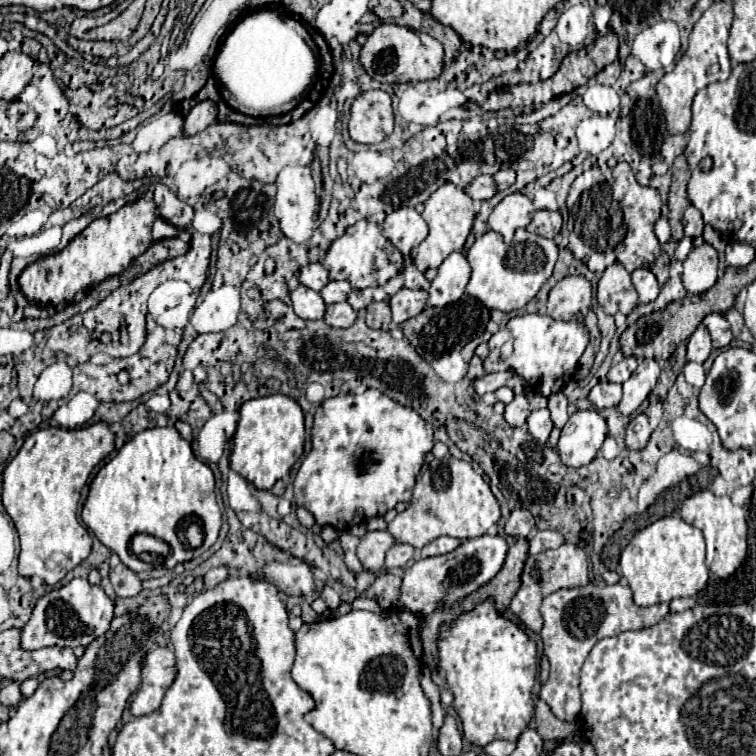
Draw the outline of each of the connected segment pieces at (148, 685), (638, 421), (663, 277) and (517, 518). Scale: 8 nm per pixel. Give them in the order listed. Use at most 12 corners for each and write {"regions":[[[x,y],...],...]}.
{"regions":[[[154,648],[142,666],[142,684],[130,712],[144,716],[160,708],[176,678],[176,656]],[[638,414],[626,426],[626,446],[646,446],[652,428]],[[666,252],[660,254],[652,272],[660,286],[668,280],[670,258]],[[512,510],[504,532],[512,538],[526,538],[534,528],[528,510]]]}

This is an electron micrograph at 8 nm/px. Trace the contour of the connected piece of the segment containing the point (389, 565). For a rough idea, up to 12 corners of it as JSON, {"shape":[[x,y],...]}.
{"shape":[[410,544],[386,552],[386,570],[400,570],[414,558]]}

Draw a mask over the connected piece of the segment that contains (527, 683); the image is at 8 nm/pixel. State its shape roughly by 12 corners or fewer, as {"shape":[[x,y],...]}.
{"shape":[[492,600],[442,626],[474,746],[532,720],[536,644]]}

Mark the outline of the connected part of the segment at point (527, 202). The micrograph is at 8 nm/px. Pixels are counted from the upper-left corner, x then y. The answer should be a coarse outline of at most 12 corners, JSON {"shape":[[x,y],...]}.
{"shape":[[522,192],[508,194],[490,214],[488,226],[512,240],[526,228],[534,206]]}

